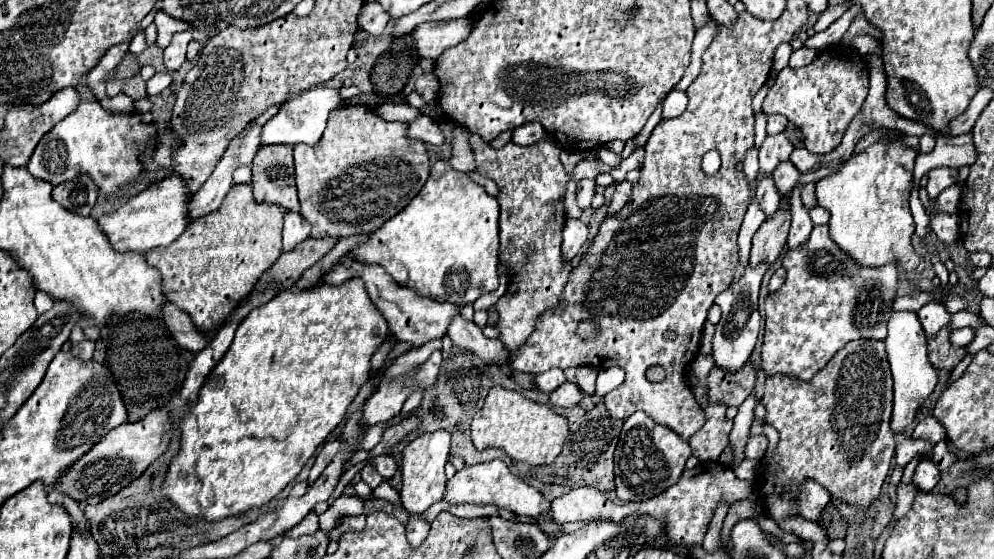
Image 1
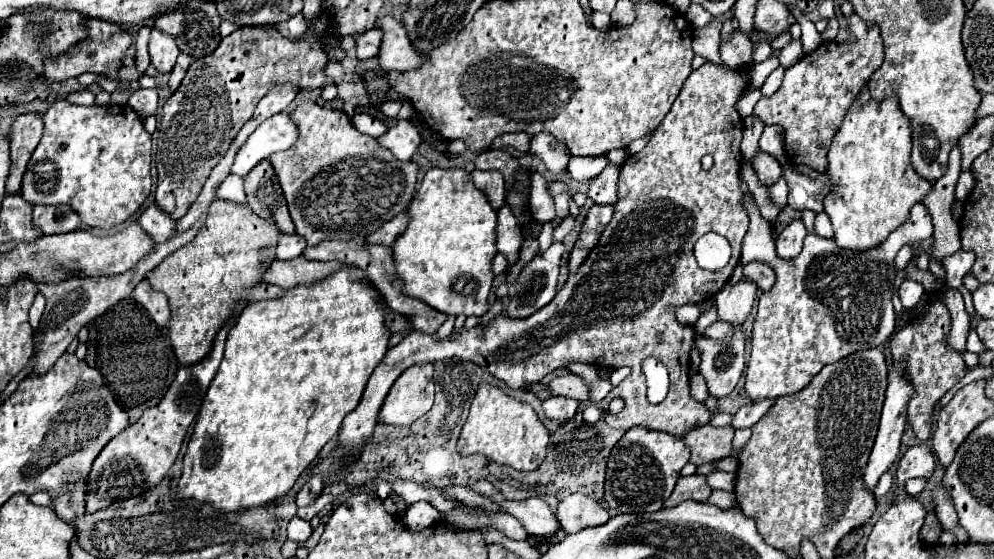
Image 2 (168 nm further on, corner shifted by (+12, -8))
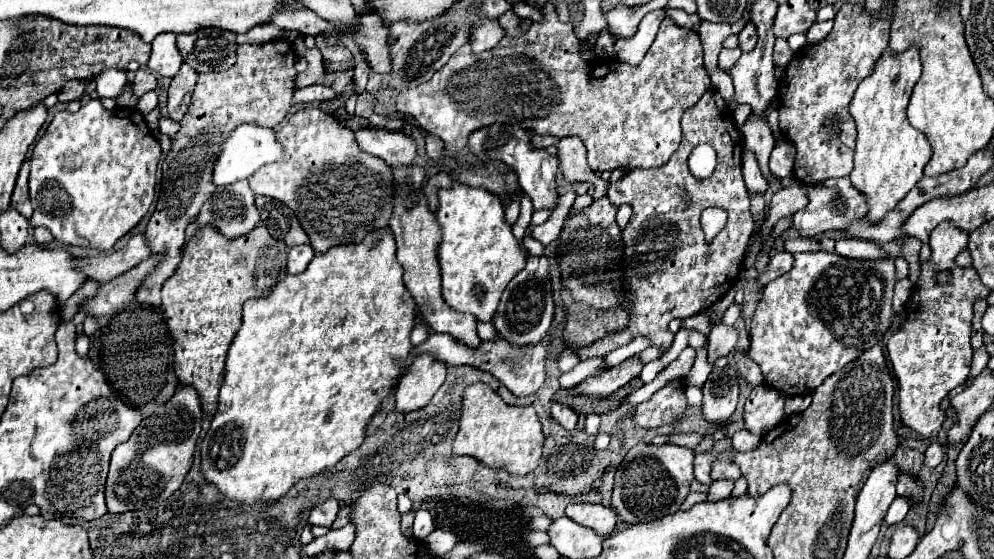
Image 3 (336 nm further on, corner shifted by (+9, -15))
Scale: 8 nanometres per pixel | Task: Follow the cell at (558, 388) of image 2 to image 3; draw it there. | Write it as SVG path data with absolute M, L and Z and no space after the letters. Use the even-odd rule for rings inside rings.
M628 358L622 364L604 370L598 376L586 378L584 382L576 384L572 390L580 396L588 398L608 398L614 390L628 384L632 378L636 378L642 370L642 362L638 358Z

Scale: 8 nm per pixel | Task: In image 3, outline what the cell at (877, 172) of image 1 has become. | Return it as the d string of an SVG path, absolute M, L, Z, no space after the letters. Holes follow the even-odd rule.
M912 46L898 56L886 50L876 62L874 72L860 82L850 102L850 114L858 130L850 182L866 198L868 212L864 218L870 224L882 220L884 214L890 212L924 178L924 166L932 156L926 136L906 118L908 100L920 74L922 64L918 48Z

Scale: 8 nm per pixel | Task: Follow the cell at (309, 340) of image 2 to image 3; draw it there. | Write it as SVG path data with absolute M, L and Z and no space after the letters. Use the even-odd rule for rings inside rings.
M382 228L382 232L372 232L370 236L366 236L366 240L362 240L362 244L352 244L352 246L346 244L346 246L330 248L324 254L316 254L302 274L296 274L296 276L288 274L264 298L250 298L244 304L242 328L234 336L228 350L226 376L220 388L218 410L212 418L208 434L200 442L200 468L206 482L214 484L224 496L228 496L234 502L250 504L256 500L276 500L284 496L298 480L310 478L314 474L320 474L332 468L348 452L356 450L358 444L362 442L368 420L378 412L380 402L390 394L394 378L400 374L404 360L412 348L410 332L414 328L414 308L416 308L414 298L410 296L410 292L406 290L402 282L402 266L396 260L396 244L388 228Z

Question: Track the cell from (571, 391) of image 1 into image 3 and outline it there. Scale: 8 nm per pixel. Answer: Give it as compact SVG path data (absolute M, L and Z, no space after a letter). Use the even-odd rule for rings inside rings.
M552 404L552 408L550 408L550 416L562 426L562 428L566 428L566 430L574 430L576 428L576 422L578 422L578 414L572 410L572 408L568 408L568 406L564 406L564 404Z

